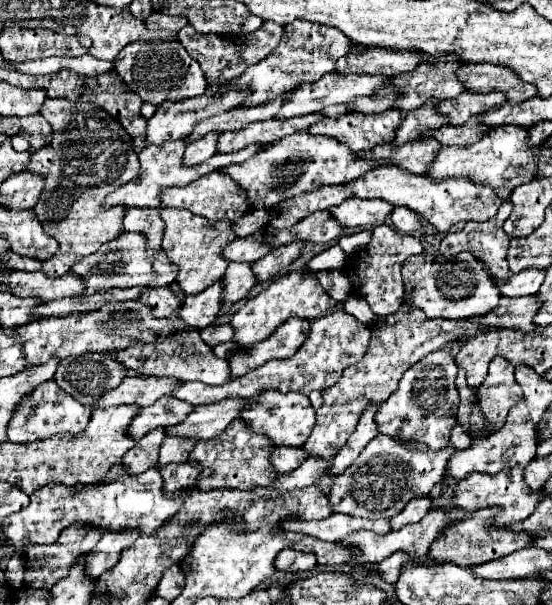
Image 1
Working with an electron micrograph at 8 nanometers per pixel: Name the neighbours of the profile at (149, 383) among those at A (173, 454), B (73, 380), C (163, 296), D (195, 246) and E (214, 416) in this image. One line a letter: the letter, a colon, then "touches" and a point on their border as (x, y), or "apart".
A: apart
B: touches (108, 391)
C: apart
D: apart
E: apart

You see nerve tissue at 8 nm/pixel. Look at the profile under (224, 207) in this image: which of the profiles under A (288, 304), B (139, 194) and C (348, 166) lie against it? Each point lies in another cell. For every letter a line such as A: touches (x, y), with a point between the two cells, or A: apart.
A: apart
B: touches (186, 184)
C: touches (239, 185)

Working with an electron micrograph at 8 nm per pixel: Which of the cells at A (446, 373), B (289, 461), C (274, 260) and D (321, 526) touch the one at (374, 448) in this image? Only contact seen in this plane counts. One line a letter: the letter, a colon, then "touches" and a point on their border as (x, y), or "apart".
A: touches (413, 440)
B: apart
C: apart
D: touches (360, 517)

